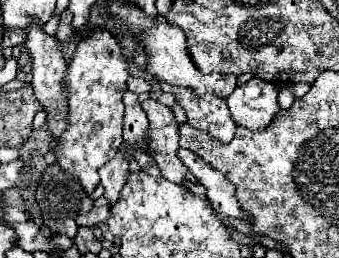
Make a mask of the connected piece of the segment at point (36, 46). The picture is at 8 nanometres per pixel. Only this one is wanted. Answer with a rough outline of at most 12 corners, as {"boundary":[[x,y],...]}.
{"boundary":[[41,24],[27,28],[37,100],[49,134],[67,128],[65,60]]}

